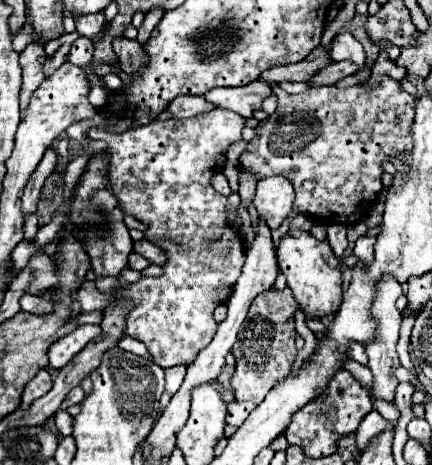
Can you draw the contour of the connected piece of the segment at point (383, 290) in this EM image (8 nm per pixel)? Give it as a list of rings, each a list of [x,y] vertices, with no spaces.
[[[383,276],[379,282],[377,282],[377,296],[375,296],[375,302],[373,302],[373,308],[371,308],[371,314],[373,318],[377,320],[377,336],[371,344],[365,346],[365,352],[369,356],[369,370],[373,372],[373,390],[371,390],[371,396],[377,398],[377,400],[385,400],[385,402],[393,402],[395,398],[395,388],[397,388],[397,378],[393,376],[393,372],[399,368],[399,356],[397,356],[397,340],[399,340],[399,326],[401,326],[401,312],[397,310],[395,306],[395,300],[403,294],[401,286],[391,278],[391,276]]]

